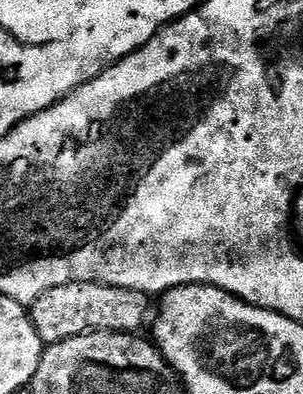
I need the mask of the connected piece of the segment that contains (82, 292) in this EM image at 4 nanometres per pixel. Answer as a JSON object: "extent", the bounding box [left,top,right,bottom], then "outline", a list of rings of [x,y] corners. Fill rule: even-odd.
{"extent":[31,284,151,345],"outline":[[[64,284],[47,290],[31,305],[33,326],[42,345],[58,344],[88,332],[140,333],[151,316],[150,297],[130,288],[108,288],[105,284]]]}

